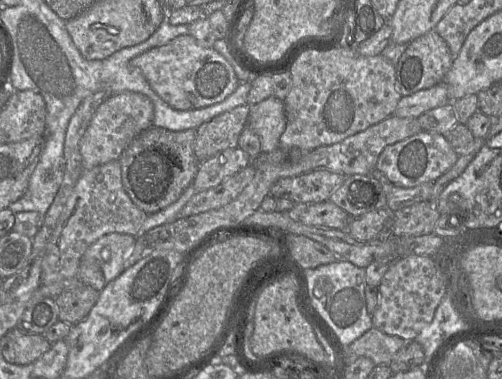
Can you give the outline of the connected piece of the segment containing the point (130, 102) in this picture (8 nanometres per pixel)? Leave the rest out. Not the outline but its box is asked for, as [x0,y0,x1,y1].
[79,92,154,170]

